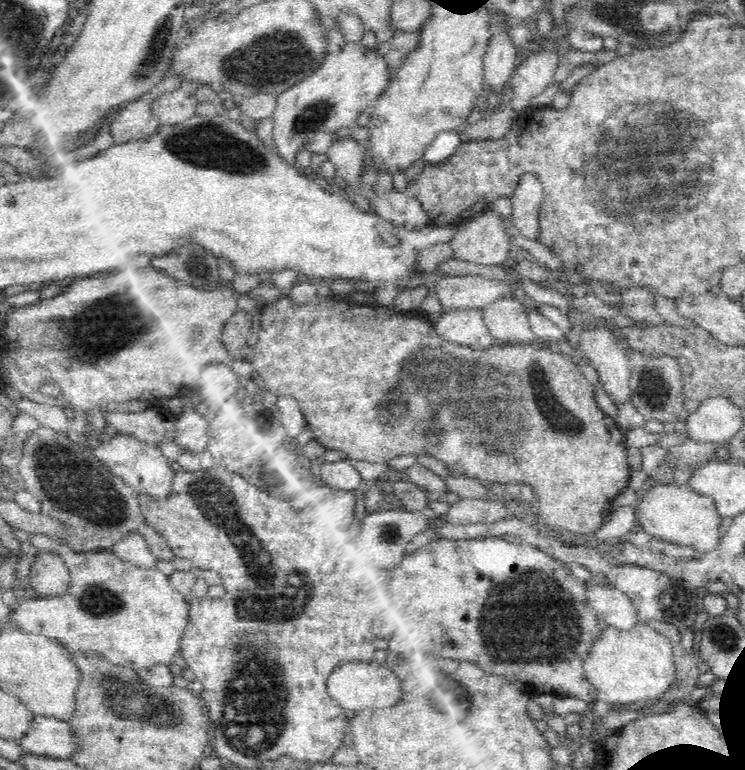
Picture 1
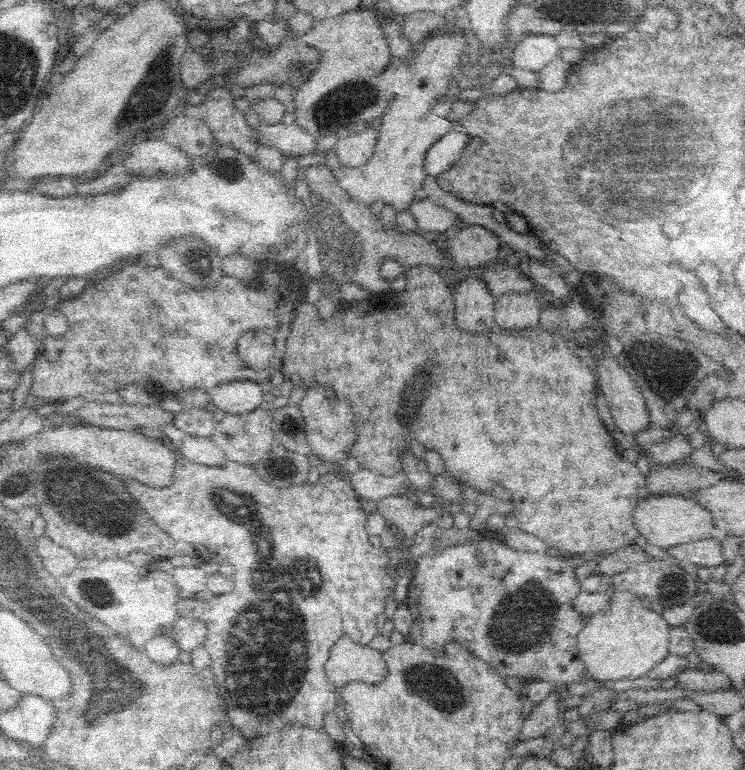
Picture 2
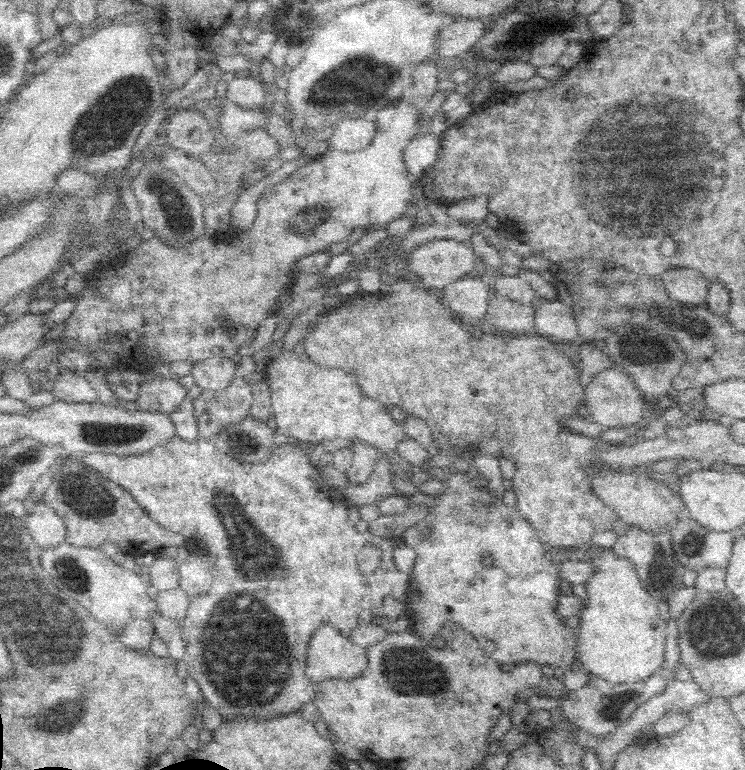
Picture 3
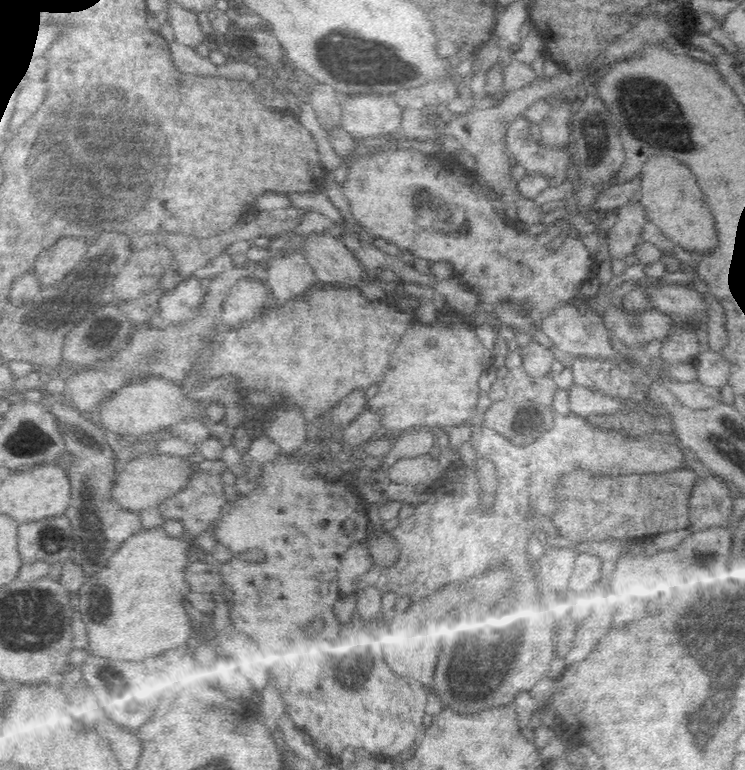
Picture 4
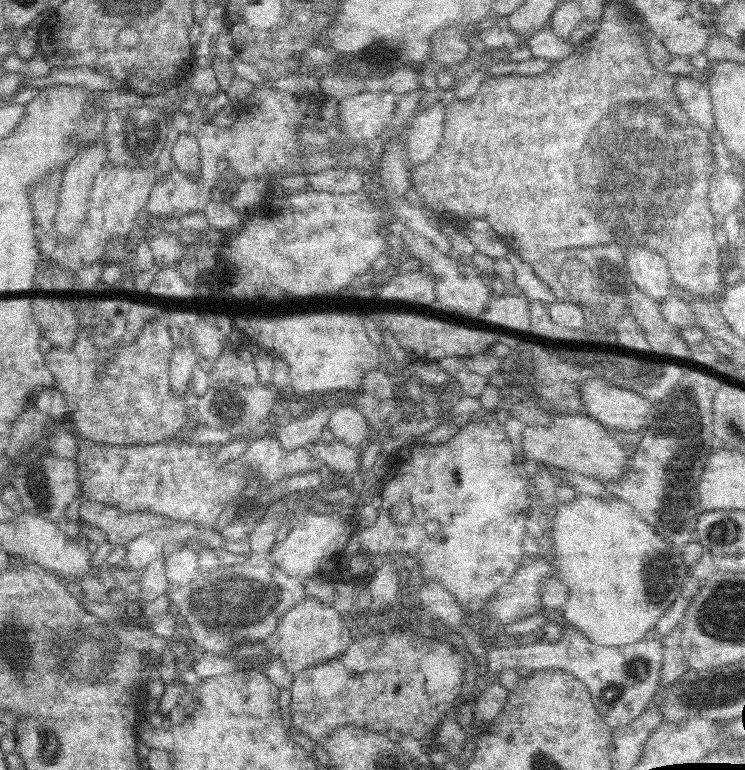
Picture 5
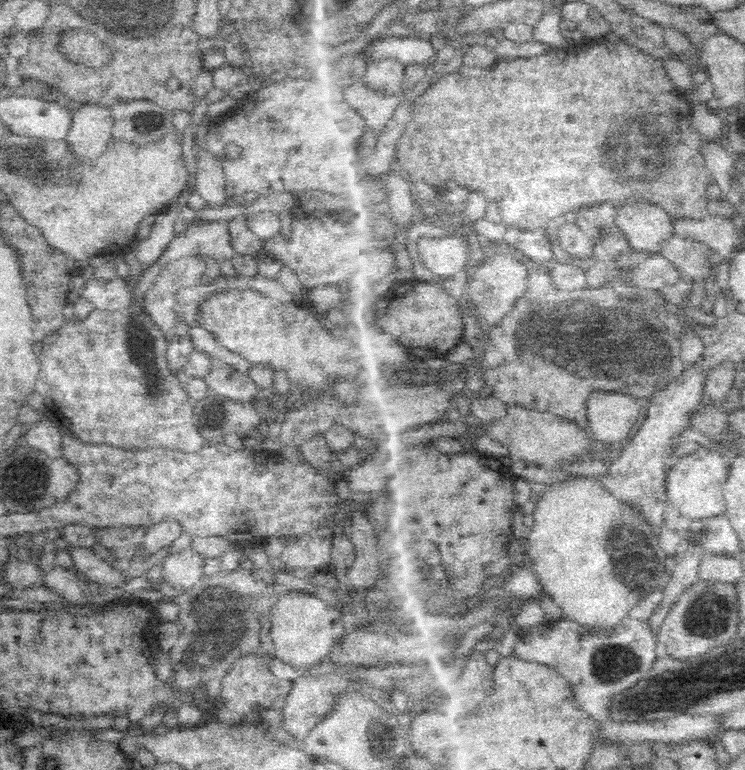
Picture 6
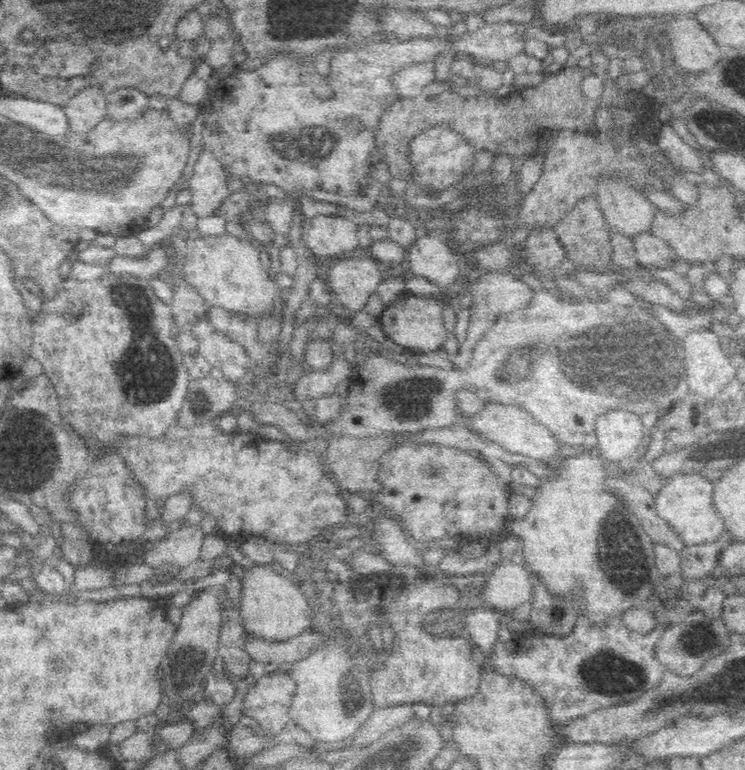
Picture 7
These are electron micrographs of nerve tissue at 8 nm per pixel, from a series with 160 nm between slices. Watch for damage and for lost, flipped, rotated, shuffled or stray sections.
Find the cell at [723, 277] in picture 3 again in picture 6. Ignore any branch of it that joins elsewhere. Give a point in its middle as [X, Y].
[540, 137]

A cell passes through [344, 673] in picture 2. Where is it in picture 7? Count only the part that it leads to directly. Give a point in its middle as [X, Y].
[270, 605]

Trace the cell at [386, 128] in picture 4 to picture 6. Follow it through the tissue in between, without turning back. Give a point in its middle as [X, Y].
[388, 76]

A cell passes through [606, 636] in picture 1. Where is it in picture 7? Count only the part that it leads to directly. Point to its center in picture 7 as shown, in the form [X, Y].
[578, 528]

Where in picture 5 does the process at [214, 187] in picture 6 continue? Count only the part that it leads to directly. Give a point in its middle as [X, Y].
[186, 155]

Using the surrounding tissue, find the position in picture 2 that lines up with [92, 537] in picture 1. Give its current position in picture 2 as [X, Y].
[98, 540]

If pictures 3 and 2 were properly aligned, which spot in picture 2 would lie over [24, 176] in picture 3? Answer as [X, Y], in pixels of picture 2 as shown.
[27, 192]

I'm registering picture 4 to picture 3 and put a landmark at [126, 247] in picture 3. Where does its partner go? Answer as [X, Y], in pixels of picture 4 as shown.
[607, 237]

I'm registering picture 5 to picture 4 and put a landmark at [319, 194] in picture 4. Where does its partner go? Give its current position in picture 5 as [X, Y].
[432, 216]

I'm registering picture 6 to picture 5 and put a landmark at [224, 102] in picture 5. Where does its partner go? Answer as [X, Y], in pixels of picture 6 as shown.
[248, 105]

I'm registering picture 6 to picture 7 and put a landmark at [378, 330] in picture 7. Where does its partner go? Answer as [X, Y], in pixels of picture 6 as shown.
[376, 320]

